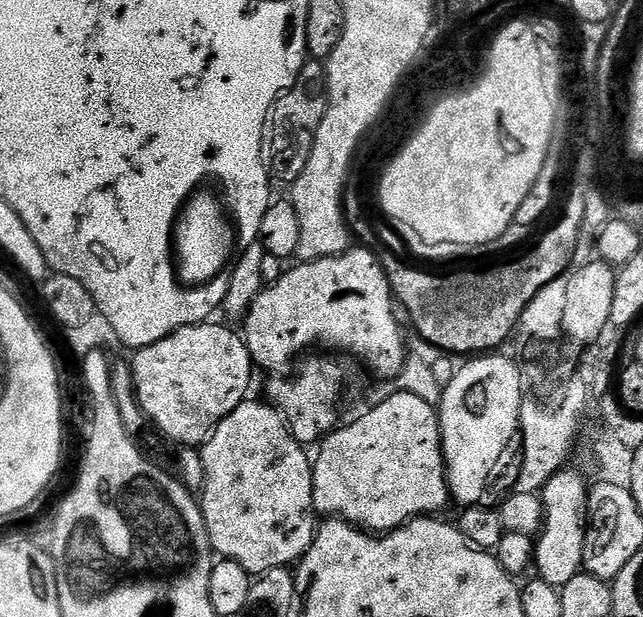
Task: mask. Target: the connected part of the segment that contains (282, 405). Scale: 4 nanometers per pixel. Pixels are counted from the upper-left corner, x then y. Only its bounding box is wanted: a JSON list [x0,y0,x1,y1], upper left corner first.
[267,354,344,446]

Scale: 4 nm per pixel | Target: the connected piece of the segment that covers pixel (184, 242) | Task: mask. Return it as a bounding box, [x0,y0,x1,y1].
[173,193,234,287]

